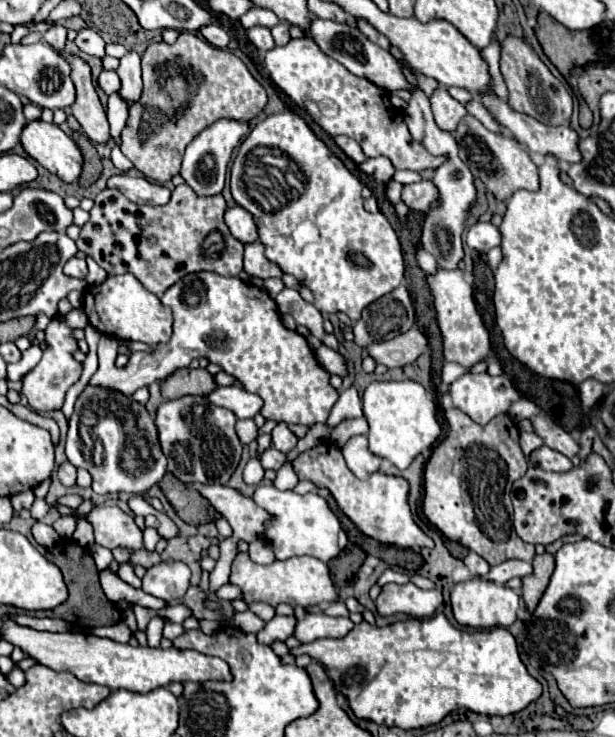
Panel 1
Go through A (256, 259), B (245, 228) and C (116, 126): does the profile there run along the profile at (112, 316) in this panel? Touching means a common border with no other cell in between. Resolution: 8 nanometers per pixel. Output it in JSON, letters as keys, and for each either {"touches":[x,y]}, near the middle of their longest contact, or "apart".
{"A":"apart","B":"apart","C":"apart"}

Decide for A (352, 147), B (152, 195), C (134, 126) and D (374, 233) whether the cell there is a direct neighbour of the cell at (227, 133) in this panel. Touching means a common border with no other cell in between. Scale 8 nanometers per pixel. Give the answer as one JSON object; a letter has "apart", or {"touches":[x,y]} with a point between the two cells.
{"A":"apart","B":"apart","C":{"touches":[206,129]},"D":{"touches":[243,138]}}

